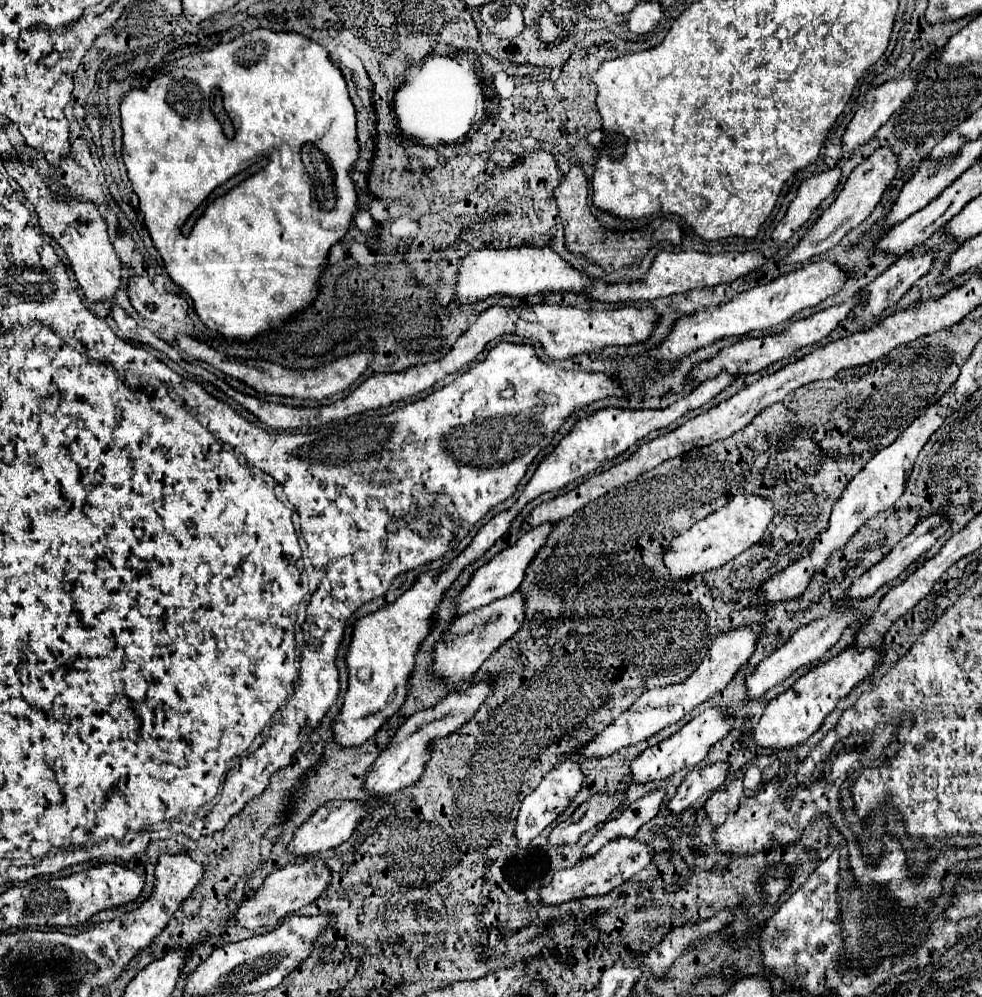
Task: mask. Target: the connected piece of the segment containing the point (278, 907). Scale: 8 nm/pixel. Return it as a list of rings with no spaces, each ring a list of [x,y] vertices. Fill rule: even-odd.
[[[302,861],[302,863],[294,863],[294,865],[286,865],[282,869],[272,871],[264,883],[260,885],[260,889],[256,889],[252,895],[246,895],[236,911],[232,913],[230,919],[234,919],[236,925],[244,927],[244,929],[274,929],[286,915],[306,907],[308,903],[312,903],[330,883],[330,871],[322,861]]]

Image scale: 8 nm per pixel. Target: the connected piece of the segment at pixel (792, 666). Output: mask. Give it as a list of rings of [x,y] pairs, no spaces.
[[[854,609],[854,611],[846,611],[846,613],[838,613],[838,615],[832,613],[832,615],[824,617],[824,619],[816,619],[816,621],[812,621],[810,625],[804,625],[804,627],[796,629],[794,635],[792,635],[782,647],[778,647],[772,655],[764,657],[764,659],[758,663],[758,667],[746,677],[746,683],[744,683],[744,685],[746,685],[746,699],[748,699],[748,701],[758,701],[768,689],[780,685],[780,683],[782,683],[784,679],[788,679],[796,669],[806,667],[806,665],[810,665],[810,663],[814,663],[814,661],[820,661],[822,655],[840,639],[842,631],[844,631],[850,623],[854,623],[854,621],[856,621],[856,609]]]

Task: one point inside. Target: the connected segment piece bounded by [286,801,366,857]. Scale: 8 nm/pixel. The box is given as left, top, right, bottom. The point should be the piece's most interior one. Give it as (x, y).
(333, 823)

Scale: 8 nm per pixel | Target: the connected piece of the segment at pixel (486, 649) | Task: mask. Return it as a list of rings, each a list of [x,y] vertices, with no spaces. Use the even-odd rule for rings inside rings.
[[[514,591],[512,595],[498,599],[486,607],[460,615],[450,623],[448,631],[442,635],[440,641],[436,641],[432,649],[434,675],[438,675],[448,687],[460,685],[462,681],[470,681],[472,675],[480,669],[480,665],[492,655],[492,651],[496,651],[506,639],[510,639],[520,629],[522,621],[524,621],[524,607],[520,591]]]

